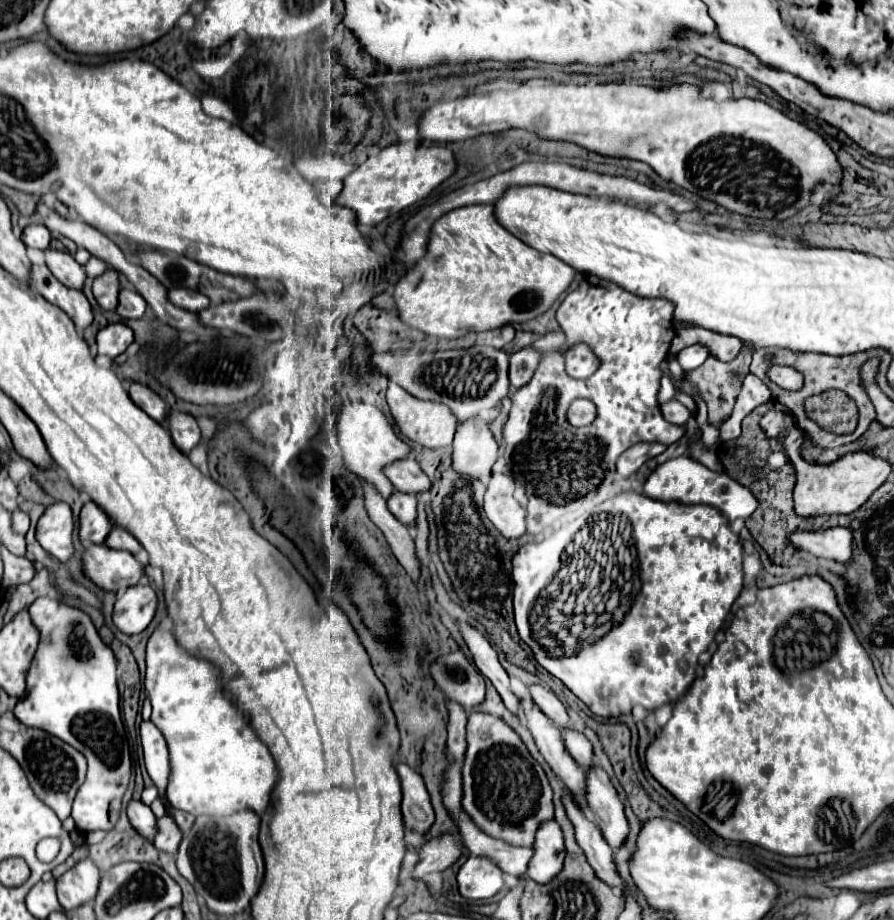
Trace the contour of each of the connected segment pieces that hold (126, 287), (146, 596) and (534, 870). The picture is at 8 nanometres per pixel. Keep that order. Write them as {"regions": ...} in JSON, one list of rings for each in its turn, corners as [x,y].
{"regions":[[[[122,284],[120,302],[118,302],[116,312],[118,312],[124,320],[142,318],[144,312],[146,312],[146,302],[144,302],[144,298],[142,298],[130,284]]],[[[148,584],[130,586],[114,606],[114,624],[124,634],[140,634],[156,616],[158,596]]],[[[554,820],[542,822],[534,836],[534,856],[528,864],[528,876],[540,884],[550,882],[560,870],[566,856],[560,826]]]]}

